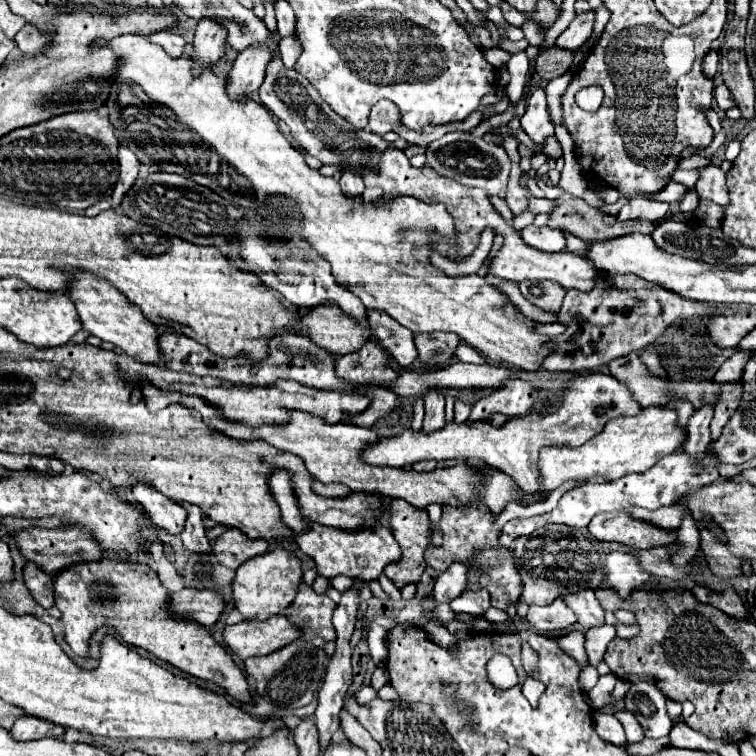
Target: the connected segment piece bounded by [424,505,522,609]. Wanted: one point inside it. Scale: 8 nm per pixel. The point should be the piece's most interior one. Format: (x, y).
(468, 534)

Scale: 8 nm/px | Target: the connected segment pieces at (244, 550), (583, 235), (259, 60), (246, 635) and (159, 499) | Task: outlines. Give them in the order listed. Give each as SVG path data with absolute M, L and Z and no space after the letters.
M228 529L214 541L214 557L220 565L238 569L244 561L268 551L266 539L248 539L242 531Z
M562 193L554 201L554 209L548 213L548 227L566 229L576 237L588 241L614 239L626 233L650 233L654 229L654 225L646 221L620 223L612 215L590 207L586 201L572 197L570 193Z
M270 31L270 43L256 43L256 47L246 47L238 53L228 75L228 95L232 95L232 99L250 97L260 89L264 83L266 67L272 61L280 39L282 37L278 31Z
M272 615L266 621L242 621L236 625L226 625L222 635L226 647L240 661L244 661L254 655L268 655L292 643L300 637L300 631L284 615Z
M136 483L136 487L120 489L120 491L122 497L124 491L130 491L134 499L150 513L152 523L156 523L158 527L170 531L172 535L178 535L184 529L186 511L166 495L160 495L160 491L152 491L152 487L148 487L146 483Z

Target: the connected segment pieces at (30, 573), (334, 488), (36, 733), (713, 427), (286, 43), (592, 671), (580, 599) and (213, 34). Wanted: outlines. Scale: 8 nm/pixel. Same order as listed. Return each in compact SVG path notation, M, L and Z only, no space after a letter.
M28 561L24 565L24 583L30 589L36 603L40 603L44 609L52 607L52 603L54 603L54 599L52 599L52 579L32 561Z
M312 479L312 491L316 491L316 495L322 495L322 497L328 497L328 499L344 499L348 497L352 491L348 491L348 487L344 487L342 483L332 483L332 485L324 485L324 483L318 483L316 479Z
M22 717L10 729L10 735L14 739L20 739L20 741L34 741L34 739L44 739L44 737L58 737L62 733L64 733L62 727L58 727L54 723L48 723L44 719L38 719L38 717Z
M726 381L720 383L720 399L714 407L714 415L710 423L711 440L715 441L722 433L724 423L730 419L734 413L736 405L742 399L742 381Z
M286 37L280 43L280 57L288 69L296 65L296 59L300 57L300 43L296 37Z
M586 663L586 665L582 667L582 671L580 671L580 677L578 677L580 687L582 687L584 691L590 691L590 689L596 685L598 675L600 675L600 673L596 671L596 667L594 667L592 663Z
M584 587L584 589L576 591L576 593L564 595L564 603L568 603L568 607L576 613L578 623L584 629L604 623L604 611L602 611L596 595L594 595L594 589Z
M200 19L196 35L194 35L194 53L192 59L196 61L194 71L200 73L202 67L212 67L218 59L224 57L226 35L220 23L212 23L212 19Z

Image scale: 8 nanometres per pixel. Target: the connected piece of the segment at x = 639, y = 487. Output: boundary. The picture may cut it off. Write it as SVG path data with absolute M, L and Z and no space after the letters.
M684 453L682 455L666 455L660 459L650 471L646 473L634 473L626 475L624 479L612 481L612 483L586 483L580 485L568 493L562 495L558 507L544 515L546 523L564 523L576 529L584 529L590 519L600 513L600 511L630 511L630 507L644 507L644 509L660 509L660 507L672 507L680 495L686 495L688 491L696 491L708 483L714 483L720 479L719 472L716 471L716 459L710 455L706 457L704 463L690 461Z

